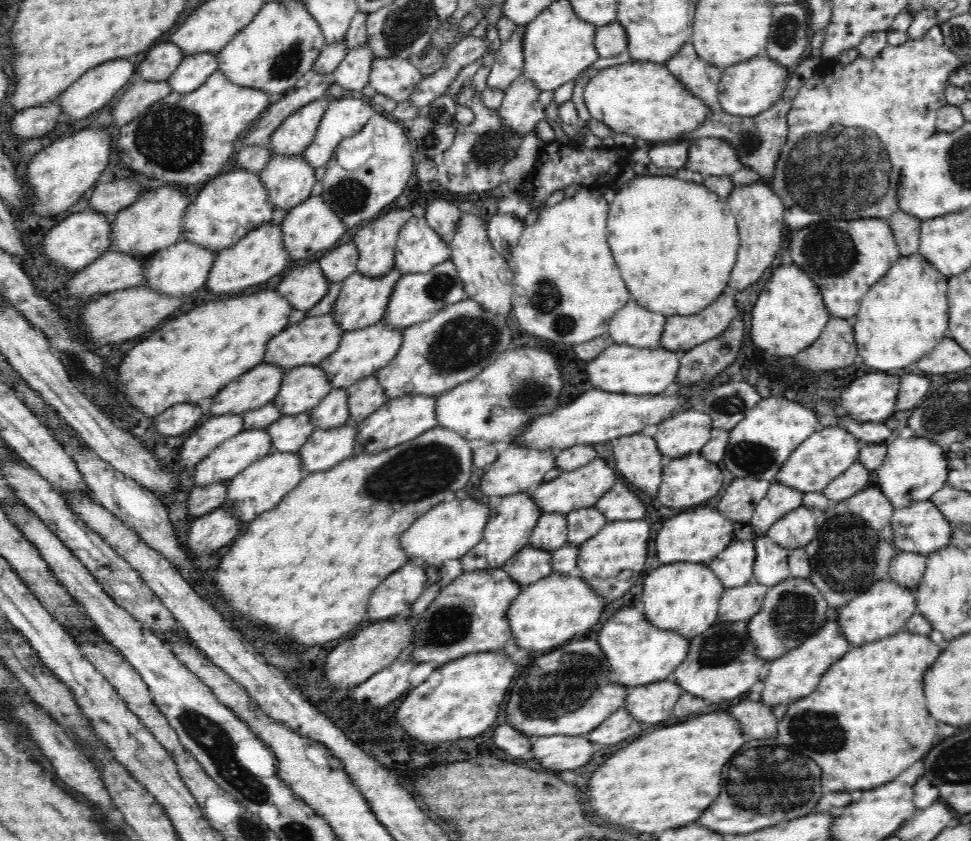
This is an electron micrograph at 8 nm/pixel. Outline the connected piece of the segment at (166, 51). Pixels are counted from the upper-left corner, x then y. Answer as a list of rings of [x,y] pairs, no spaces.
[[[173,42],[154,45],[148,56],[140,62],[137,72],[140,78],[150,81],[168,80],[168,77],[178,68],[180,61],[185,57],[182,50]]]

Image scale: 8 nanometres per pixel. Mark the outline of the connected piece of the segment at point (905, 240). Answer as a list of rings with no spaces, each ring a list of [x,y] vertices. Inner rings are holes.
[[[901,210],[895,212],[888,220],[893,235],[896,236],[900,256],[910,256],[919,252],[921,220]]]

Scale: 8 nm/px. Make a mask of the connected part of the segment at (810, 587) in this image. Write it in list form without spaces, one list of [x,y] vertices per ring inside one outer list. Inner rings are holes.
[[[789,576],[776,586],[768,587],[760,611],[747,622],[749,638],[755,644],[756,654],[769,663],[794,650],[808,636],[816,634],[824,623],[828,609],[827,600],[810,578]]]

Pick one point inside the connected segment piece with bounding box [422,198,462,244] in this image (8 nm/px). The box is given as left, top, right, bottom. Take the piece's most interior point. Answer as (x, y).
(443, 217)

